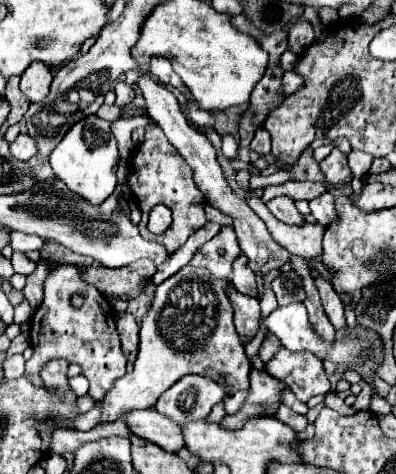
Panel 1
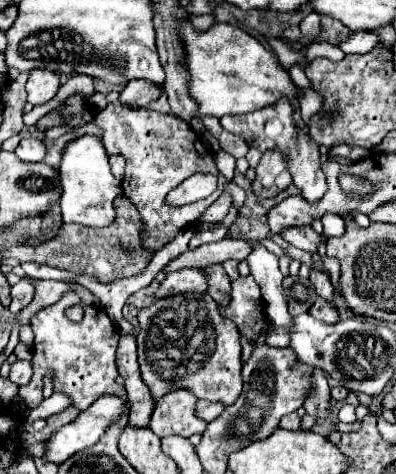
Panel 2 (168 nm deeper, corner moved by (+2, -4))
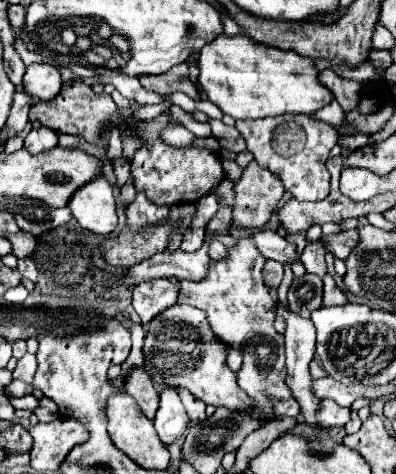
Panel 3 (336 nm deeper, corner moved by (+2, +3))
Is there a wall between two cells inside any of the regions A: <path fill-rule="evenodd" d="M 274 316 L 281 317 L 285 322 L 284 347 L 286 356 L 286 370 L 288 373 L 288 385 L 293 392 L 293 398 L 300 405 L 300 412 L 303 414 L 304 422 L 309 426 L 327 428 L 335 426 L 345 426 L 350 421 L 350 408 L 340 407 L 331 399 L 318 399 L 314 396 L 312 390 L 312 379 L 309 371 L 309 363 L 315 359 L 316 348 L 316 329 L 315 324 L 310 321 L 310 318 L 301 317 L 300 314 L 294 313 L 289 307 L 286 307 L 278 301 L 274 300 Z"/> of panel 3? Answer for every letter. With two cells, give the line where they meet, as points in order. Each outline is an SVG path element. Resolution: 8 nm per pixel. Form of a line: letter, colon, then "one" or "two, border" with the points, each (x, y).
A: two, border (320, 399), (315, 412), (315, 418), (319, 426)

